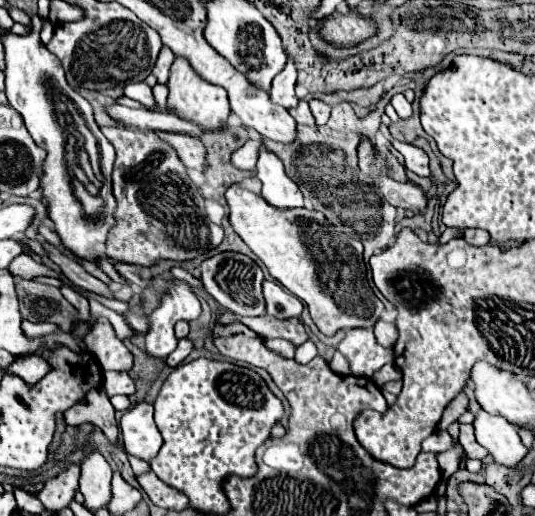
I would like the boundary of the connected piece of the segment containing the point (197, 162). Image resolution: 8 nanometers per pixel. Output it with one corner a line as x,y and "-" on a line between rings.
154,132
160,140
168,142
178,158
184,162
184,166
188,168
196,168
196,170
204,170
204,144
196,138
196,136
190,136
190,134
182,134
182,132

